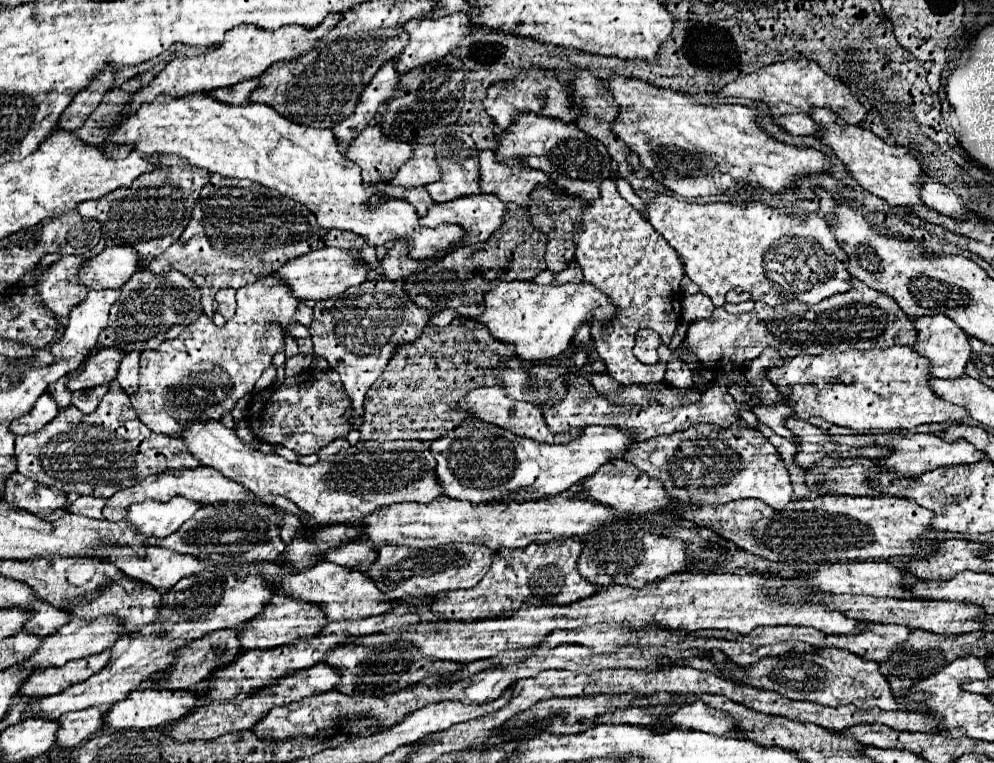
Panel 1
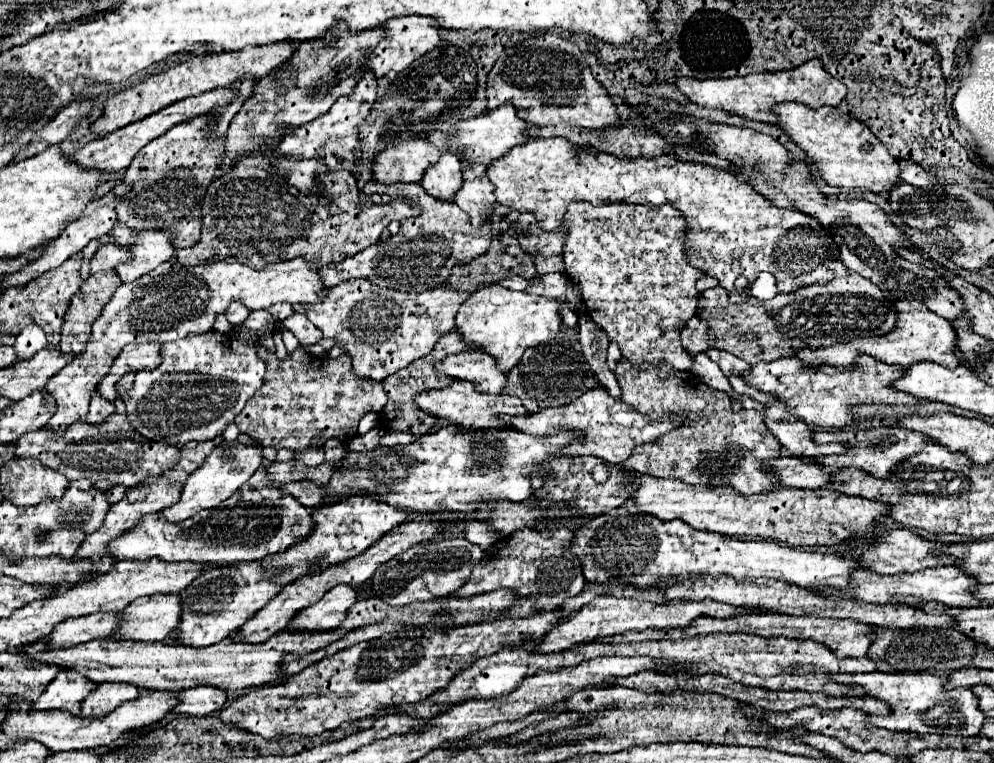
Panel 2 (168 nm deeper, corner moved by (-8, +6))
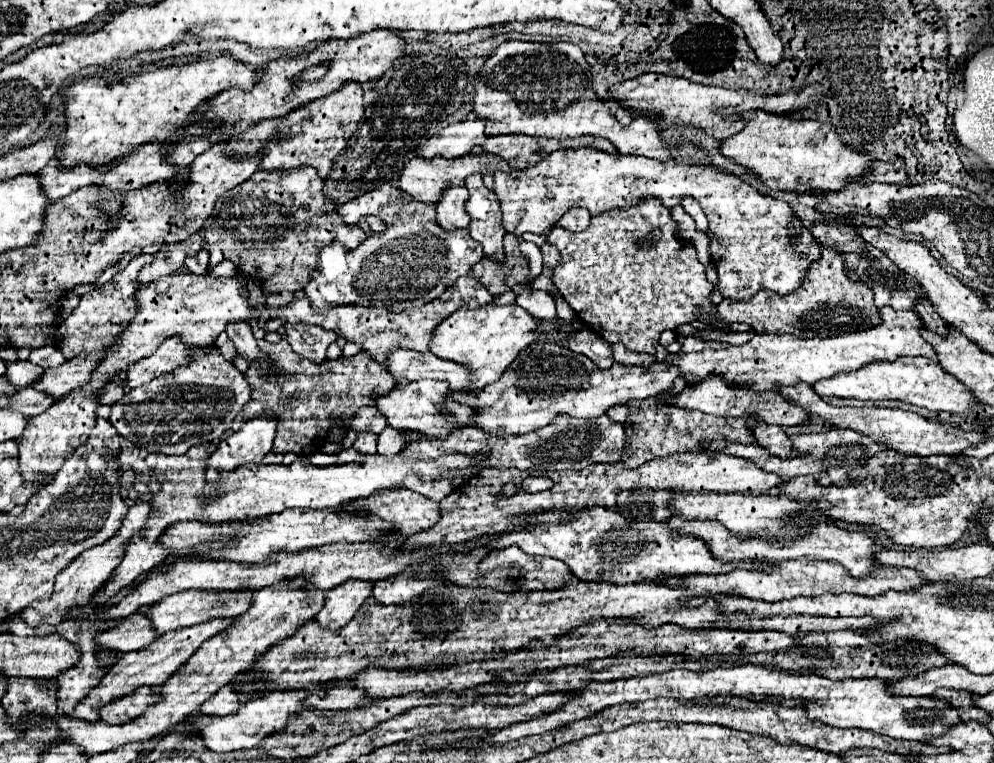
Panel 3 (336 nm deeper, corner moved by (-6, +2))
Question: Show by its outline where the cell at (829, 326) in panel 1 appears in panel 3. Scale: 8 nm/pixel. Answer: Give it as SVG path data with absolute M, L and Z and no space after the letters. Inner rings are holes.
M822 248L820 260L816 260L808 272L808 278L800 288L788 296L778 296L770 290L760 290L752 300L724 299L716 306L714 320L726 323L744 323L760 334L792 334L798 338L828 338L834 334L862 332L878 326L880 310L874 304L874 292L864 282L844 276L844 262L836 250ZM804 314L806 316L800 316Z

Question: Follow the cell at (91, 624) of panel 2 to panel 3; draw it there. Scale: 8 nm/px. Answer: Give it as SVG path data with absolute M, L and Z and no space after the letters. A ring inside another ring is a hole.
M130 614L116 622L116 626L96 634L96 644L122 652L146 648L156 638L150 620L144 614Z

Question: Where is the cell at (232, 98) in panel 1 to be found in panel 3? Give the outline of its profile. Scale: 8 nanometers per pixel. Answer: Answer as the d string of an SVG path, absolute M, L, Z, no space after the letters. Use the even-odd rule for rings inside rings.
M116 158L110 164L96 166L96 168L86 166L86 164L78 164L74 168L62 168L62 166L50 168L50 166L46 166L38 172L38 176L40 176L40 184L46 192L46 198L50 198L54 202L54 200L60 200L66 194L78 190L78 188L102 184L104 174L108 170L112 170L114 166L118 166L122 160L124 158Z

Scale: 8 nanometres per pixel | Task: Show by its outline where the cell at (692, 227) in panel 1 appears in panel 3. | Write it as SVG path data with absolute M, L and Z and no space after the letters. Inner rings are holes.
M568 148L568 150L552 152L546 158L542 158L538 164L528 166L524 170L520 168L512 172L498 170L494 174L494 192L500 200L502 226L506 228L506 232L512 232L516 236L524 232L544 234L552 230L556 222L564 216L564 212L572 206L584 206L590 214L602 214L614 208L636 206L646 196L658 198L666 208L680 206L684 196L692 196L708 216L708 230L706 230L706 236L710 240L708 252L718 270L718 290L722 292L724 298L730 298L730 300L750 300L762 288L774 290L780 296L790 294L792 290L802 286L806 272L822 252L822 246L818 244L818 240L802 224L802 220L796 216L796 212L788 202L764 196L756 188L740 180L738 176L718 172L714 168L678 166L676 162L658 162L644 156L622 156L622 154L612 156L606 152L598 152L596 148Z

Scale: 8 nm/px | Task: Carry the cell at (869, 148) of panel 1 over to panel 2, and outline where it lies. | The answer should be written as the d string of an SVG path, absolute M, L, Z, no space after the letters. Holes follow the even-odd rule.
M796 102L776 104L772 106L772 112L778 116L778 126L782 132L808 154L808 160L816 164L820 178L828 186L862 188L880 194L882 190L890 190L900 182L896 158L888 154L886 146L868 130L868 126L858 122L848 112L842 114L842 110L832 106L812 110Z

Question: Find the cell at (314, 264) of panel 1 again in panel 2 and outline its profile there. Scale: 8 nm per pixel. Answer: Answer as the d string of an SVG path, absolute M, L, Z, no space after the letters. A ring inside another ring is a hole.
M304 258L276 262L260 272L240 262L212 262L210 266L182 266L178 262L164 262L144 278L122 284L114 292L112 300L104 306L102 314L92 326L92 338L85 352L74 358L84 359L84 364L67 365L49 379L45 390L55 399L57 410L45 428L62 434L68 426L84 420L90 394L96 392L98 382L108 374L116 354L120 354L120 350L130 342L164 344L186 338L188 334L204 334L212 330L216 316L224 314L230 302L242 302L248 310L268 310L278 302L318 302L318 292L322 290L324 286L318 278L318 270L310 268ZM78 369L84 376L76 376L74 382Z

